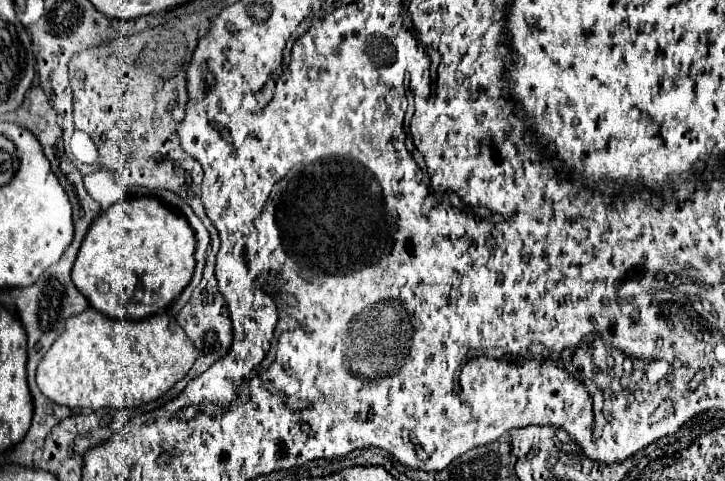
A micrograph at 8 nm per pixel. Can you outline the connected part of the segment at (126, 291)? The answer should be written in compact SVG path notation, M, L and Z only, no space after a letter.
M126 197L114 203L106 213L100 213L90 225L72 267L72 281L96 311L114 317L122 315L126 319L144 319L164 311L190 283L196 263L194 249L194 231L184 217L172 213L154 197Z

